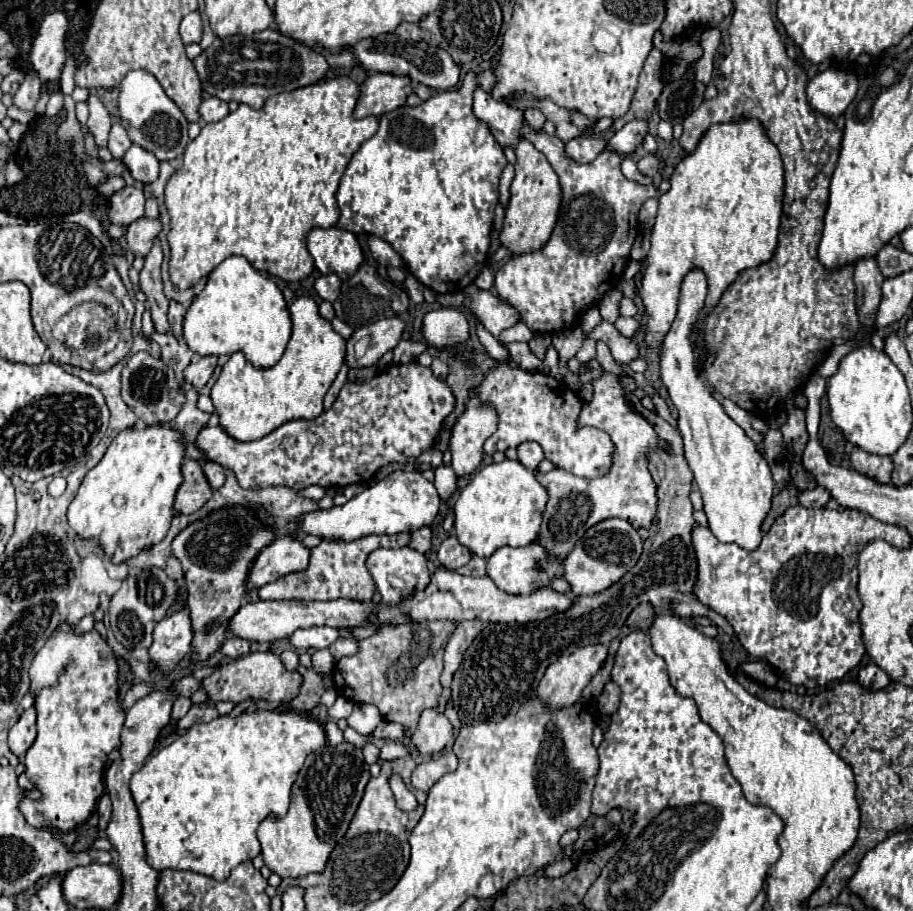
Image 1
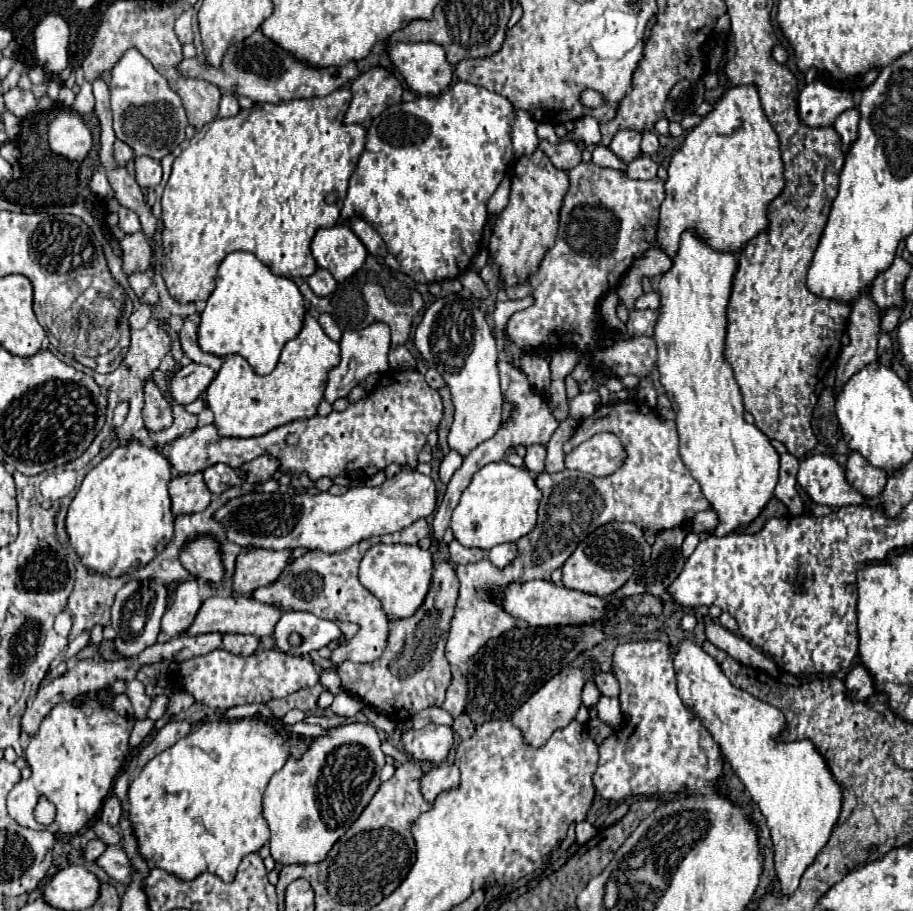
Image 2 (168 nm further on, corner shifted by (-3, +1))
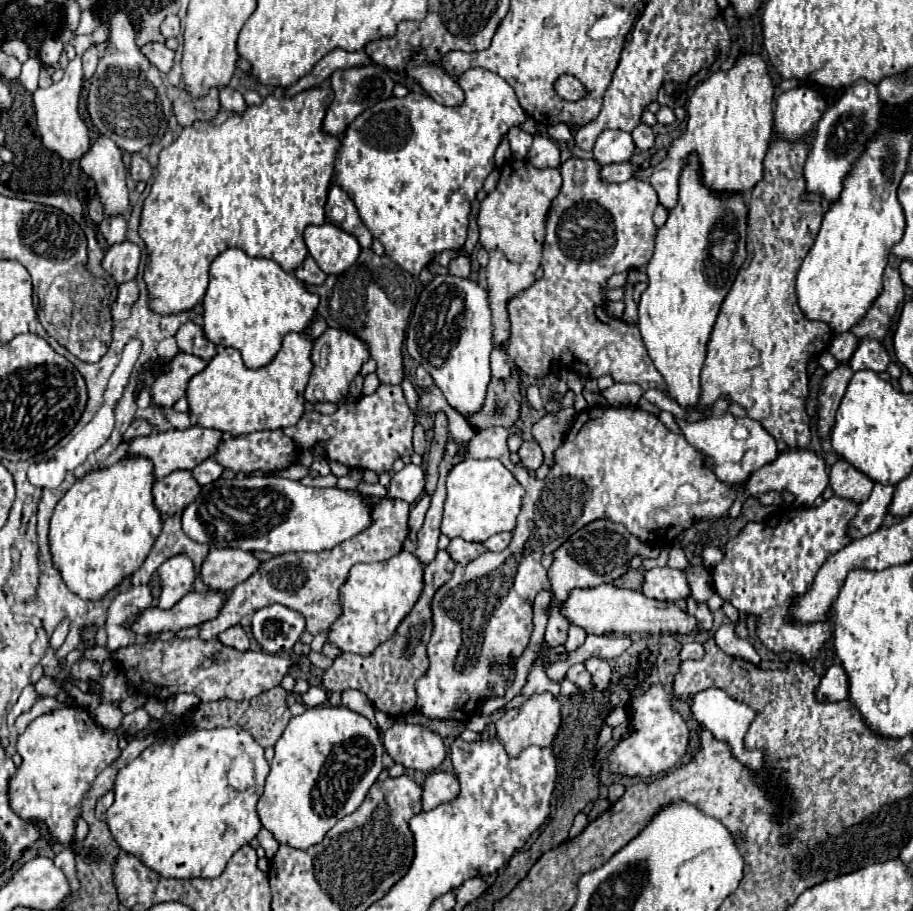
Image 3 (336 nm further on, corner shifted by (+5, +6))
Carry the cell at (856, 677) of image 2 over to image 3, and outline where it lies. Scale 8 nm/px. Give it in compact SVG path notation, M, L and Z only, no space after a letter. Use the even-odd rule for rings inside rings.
M832 665L818 685L818 699L820 701L844 701L848 699L848 675L844 673L842 665Z

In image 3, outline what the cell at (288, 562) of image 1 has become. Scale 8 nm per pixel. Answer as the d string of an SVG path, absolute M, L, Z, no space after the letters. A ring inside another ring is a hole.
M212 549L202 565L202 579L210 589L232 591L236 585L244 583L260 567L260 559L254 553L244 553L242 549Z

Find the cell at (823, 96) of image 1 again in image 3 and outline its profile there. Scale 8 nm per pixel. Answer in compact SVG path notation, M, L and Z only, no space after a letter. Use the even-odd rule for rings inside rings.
M806 85L780 93L774 111L774 137L800 139L816 127L826 107L824 97Z

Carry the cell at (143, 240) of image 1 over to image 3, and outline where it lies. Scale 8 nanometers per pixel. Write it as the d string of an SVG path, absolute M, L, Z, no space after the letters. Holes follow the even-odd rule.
M122 241L112 245L106 251L102 267L116 279L116 283L124 283L136 277L140 265L140 247L132 241Z

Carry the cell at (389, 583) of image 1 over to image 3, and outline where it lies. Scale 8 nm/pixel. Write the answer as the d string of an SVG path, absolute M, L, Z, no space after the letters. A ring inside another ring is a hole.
M402 549L388 561L378 563L356 563L350 569L348 581L340 591L344 615L330 627L328 641L338 645L342 651L368 655L382 641L390 639L398 623L412 611L422 593L422 569L420 559Z

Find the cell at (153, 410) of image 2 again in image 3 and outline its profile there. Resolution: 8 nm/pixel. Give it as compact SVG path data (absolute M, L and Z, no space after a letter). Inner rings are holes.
M134 419L134 423L124 433L124 441L130 441L130 439L140 437L140 435L150 435L152 431L154 431L154 427L146 419Z

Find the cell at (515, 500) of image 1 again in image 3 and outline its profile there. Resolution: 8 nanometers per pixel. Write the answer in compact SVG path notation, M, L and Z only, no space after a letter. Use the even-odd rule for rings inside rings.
M464 459L448 473L446 487L448 497L442 517L442 533L446 537L462 537L464 541L484 543L488 537L502 531L512 531L516 527L516 519L522 509L524 487L498 459Z

